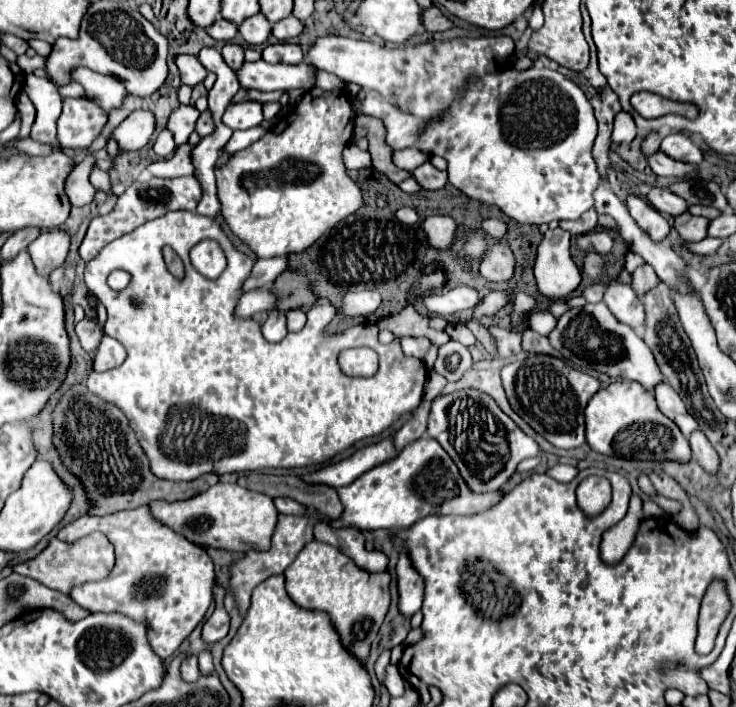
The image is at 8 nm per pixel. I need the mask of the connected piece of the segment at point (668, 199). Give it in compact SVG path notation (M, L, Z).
M652 188L648 192L648 202L662 214L670 214L670 216L676 216L676 214L684 214L688 212L688 202L682 200L680 196L672 194L670 190L666 188Z

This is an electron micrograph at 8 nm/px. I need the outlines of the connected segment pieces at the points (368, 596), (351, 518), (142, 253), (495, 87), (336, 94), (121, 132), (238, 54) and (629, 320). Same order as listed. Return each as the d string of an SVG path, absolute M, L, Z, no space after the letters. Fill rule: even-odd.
M312 540L300 550L298 558L286 568L286 590L298 606L328 612L342 638L342 644L358 660L366 660L372 642L376 640L378 630L390 608L388 572L368 572L356 566L352 558L348 558L332 544Z
M418 438L404 446L394 460L368 470L337 492L344 504L344 514L332 524L336 528L354 526L358 530L410 528L420 518L432 514L478 514L496 504L502 496L500 492L472 494L460 478L452 458L434 438Z
M184 210L168 212L138 226L134 232L104 246L104 250L86 264L86 286L108 312L104 332L118 340L128 352L122 366L104 372L104 376L90 376L86 386L100 400L126 414L136 440L140 442L144 454L148 454L150 470L158 478L188 482L196 480L196 476L200 478L208 474L208 470L212 470L212 474L230 474L324 462L356 440L380 434L404 412L416 410L422 400L426 366L418 358L406 358L400 350L398 338L384 346L378 342L376 324L360 324L338 336L330 336L328 340L320 336L316 326L310 326L316 322L328 322L328 316L332 316L330 304L312 306L308 310L308 324L300 332L288 334L278 344L268 344L256 320L236 316L236 306L242 296L240 286L252 272L252 266L254 260L234 248L216 220ZM204 238L216 240L228 258L226 272L222 272L216 280L200 276L188 258L196 240ZM164 246L174 248L174 252L182 258L186 268L184 278L176 278L168 272L162 258ZM112 270L126 270L130 274L130 284L124 290L116 292L108 288L106 278ZM130 298L138 298L140 306L132 306ZM354 346L370 346L378 352L380 370L374 376L350 378L340 370L340 350Z
M532 66L528 70L512 70L512 68L506 68L506 70L500 70L500 72L492 72L492 74L484 74L480 78L470 78L460 94L460 98L436 120L432 122L420 122L416 116L408 114L408 112L402 112L400 106L392 106L392 102L388 102L386 98L382 98L380 94L376 94L374 90L366 92L364 94L364 102L362 102L362 108L360 108L362 114L368 114L368 116L376 116L384 122L386 126L386 142L394 148L394 150L404 150L404 148L416 148L416 150L422 150L426 154L432 154L432 156L442 156L446 158L448 162L448 180L452 186L456 186L458 190L462 190L468 198L474 198L478 202L484 202L484 204L492 204L492 206L498 206L506 216L510 216L512 220L520 222L520 224L550 224L552 220L578 220L586 210L592 208L594 204L594 198L592 198L592 192L596 190L596 186L600 184L600 174L596 170L596 164L592 160L592 142L596 138L596 118L594 118L594 112L592 112L592 106L588 102L588 98L584 96L584 92L566 76L562 76L560 72L552 72L548 68L538 68L538 66Z
M310 88L308 92L302 94L302 100L298 102L296 110L290 112L286 118L282 118L274 128L270 128L270 132L260 138L258 142L254 142L252 146L248 146L246 150L240 150L236 152L230 162L222 168L216 170L216 184L218 184L218 198L222 202L222 216L226 220L226 224L230 226L230 230L250 246L250 250L254 250L258 254L258 258L274 258L274 256L284 256L284 254L292 254L292 252L302 252L306 250L308 246L312 246L316 242L316 238L328 235L332 231L332 226L336 226L336 222L342 222L348 214L354 214L364 202L362 202L362 190L360 186L348 176L346 172L346 166L344 166L344 160L342 160L342 152L344 148L348 146L352 134L354 134L354 116L352 116L352 104L350 104L350 98L346 94L344 88L340 90L330 90L330 92L324 92L320 88Z
M134 110L114 132L112 138L118 140L122 150L140 150L144 148L156 132L156 118L152 112Z
M226 42L224 48L222 48L222 56L226 60L226 64L232 68L232 70L238 70L244 62L244 50L242 46L236 46L236 44L230 44Z
M612 284L604 294L604 302L620 322L624 322L626 326L634 326L636 332L642 332L644 318L646 318L644 304L636 298L630 286Z

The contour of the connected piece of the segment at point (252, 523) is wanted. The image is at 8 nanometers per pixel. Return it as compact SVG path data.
M216 484L204 494L184 502L152 502L152 514L162 524L168 524L174 532L186 536L194 544L206 544L214 548L226 548L240 552L242 548L268 550L270 538L276 528L278 510L272 498L260 492L246 490L238 484Z

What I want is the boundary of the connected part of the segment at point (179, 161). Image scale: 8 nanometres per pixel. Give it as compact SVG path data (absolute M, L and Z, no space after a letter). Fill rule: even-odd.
M190 142L182 144L176 148L172 158L154 162L148 166L148 172L156 178L180 178L180 176L192 176L194 166L192 166L192 150L194 146Z

